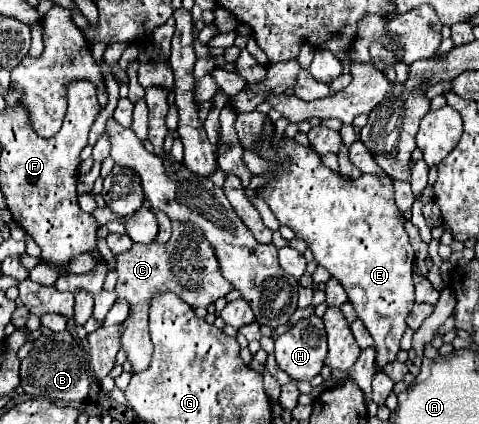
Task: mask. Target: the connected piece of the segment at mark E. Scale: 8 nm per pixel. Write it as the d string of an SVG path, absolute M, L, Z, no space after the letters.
M266 118L260 140L252 148L252 152L256 152L262 160L274 164L274 180L262 184L258 188L258 194L266 200L278 222L290 226L296 238L308 244L316 262L324 266L344 286L358 318L364 322L370 336L374 338L376 370L382 370L382 366L396 360L396 354L400 350L400 338L406 330L406 316L414 306L414 250L404 230L404 214L394 204L394 180L390 176L376 174L362 174L356 180L342 178L338 172L326 168L312 148L296 144L294 138L282 136L276 148L272 146L272 142L274 124L270 118Z

